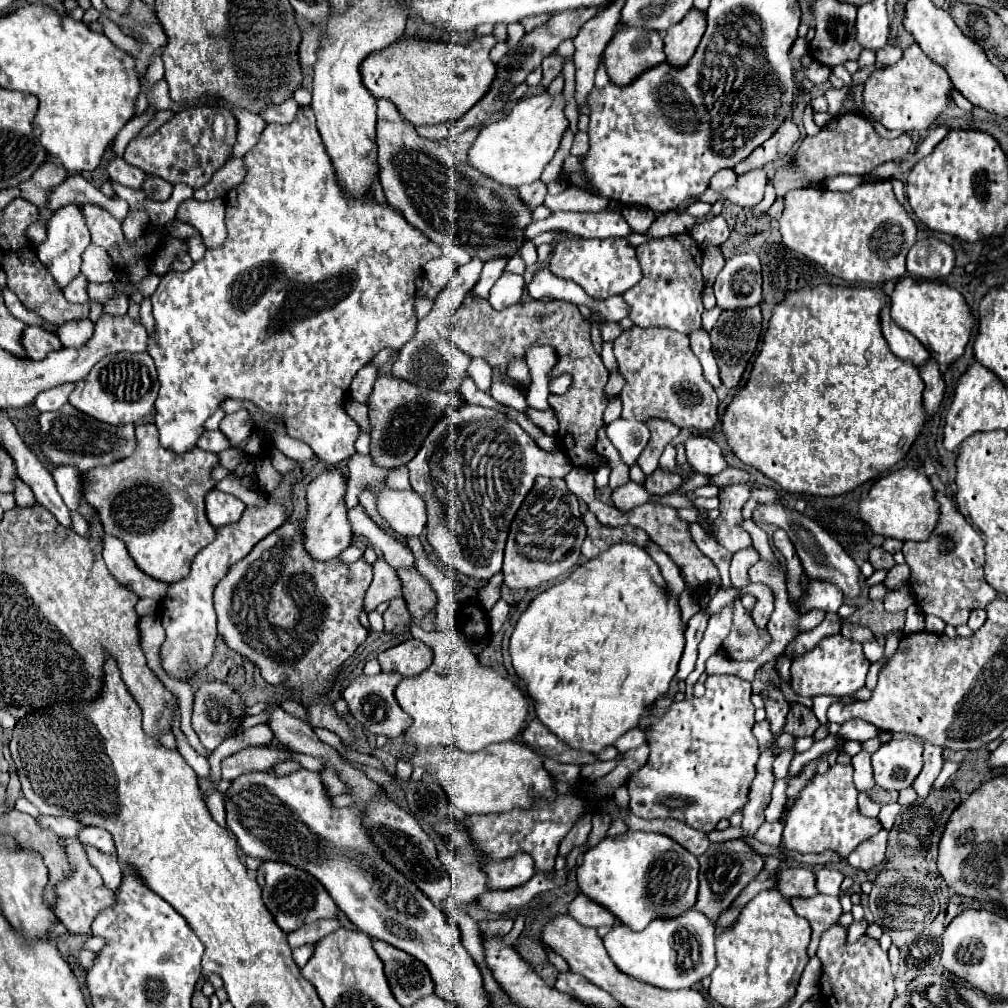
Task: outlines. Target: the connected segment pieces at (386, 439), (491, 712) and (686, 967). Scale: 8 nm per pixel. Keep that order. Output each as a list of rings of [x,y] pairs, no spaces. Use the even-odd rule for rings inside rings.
[[[391,373],[379,375],[369,397],[369,419],[371,419],[371,457],[381,467],[401,467],[407,465],[419,447],[423,445],[429,431],[443,419],[447,409],[463,405],[463,397],[443,391],[431,391],[415,383],[393,377]]]
[[[409,623],[413,637],[431,645],[435,659],[427,671],[417,677],[401,679],[395,689],[399,707],[413,719],[405,729],[405,747],[459,747],[465,753],[477,753],[491,743],[503,743],[517,737],[527,719],[527,699],[513,681],[501,677],[489,667],[477,663],[471,643],[457,631],[427,633],[415,623]]]
[[[695,907],[675,919],[657,917],[643,931],[631,931],[627,925],[617,923],[603,937],[603,945],[623,973],[663,989],[693,987],[715,969],[715,925]]]

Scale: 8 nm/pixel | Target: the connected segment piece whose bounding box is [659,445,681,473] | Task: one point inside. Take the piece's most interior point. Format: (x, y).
(667, 461)

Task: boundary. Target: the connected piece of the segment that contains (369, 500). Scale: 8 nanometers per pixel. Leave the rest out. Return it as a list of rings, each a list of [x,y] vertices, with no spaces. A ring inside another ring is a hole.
[[[363,491],[361,495],[359,495],[359,503],[365,507],[365,511],[371,515],[371,519],[383,529],[383,531],[389,531],[389,533],[393,533],[391,529],[389,529],[389,523],[379,515],[379,511],[377,511],[377,505],[375,505],[375,501],[377,501],[377,497],[371,493],[371,491]]]

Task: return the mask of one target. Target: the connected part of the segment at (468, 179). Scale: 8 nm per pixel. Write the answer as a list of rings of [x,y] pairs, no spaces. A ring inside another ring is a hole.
[[[379,99],[379,181],[389,205],[399,209],[433,243],[461,245],[471,257],[483,261],[499,257],[499,253],[513,257],[523,243],[523,229],[533,221],[531,211],[519,201],[517,189],[495,185],[467,165],[467,151],[479,129],[467,129],[443,141],[429,141],[415,133],[415,127],[401,117],[391,101]]]

